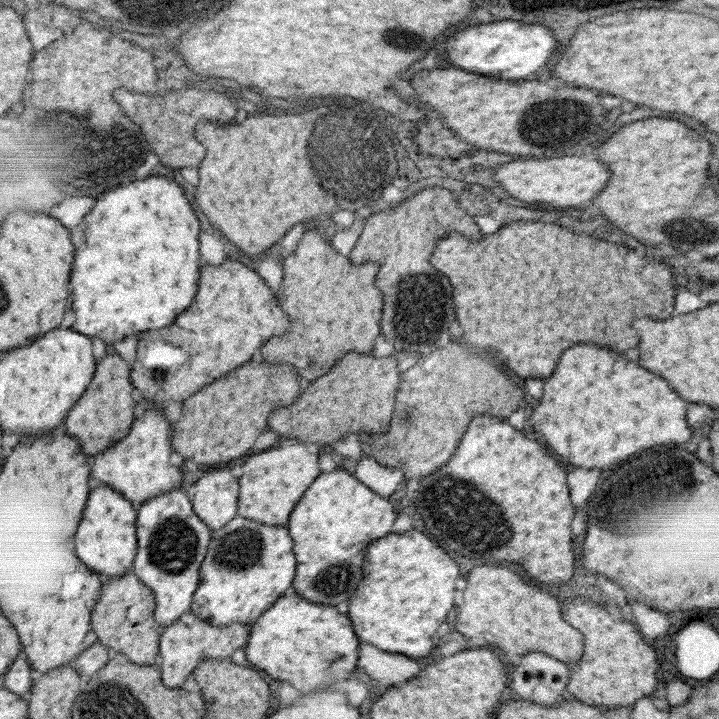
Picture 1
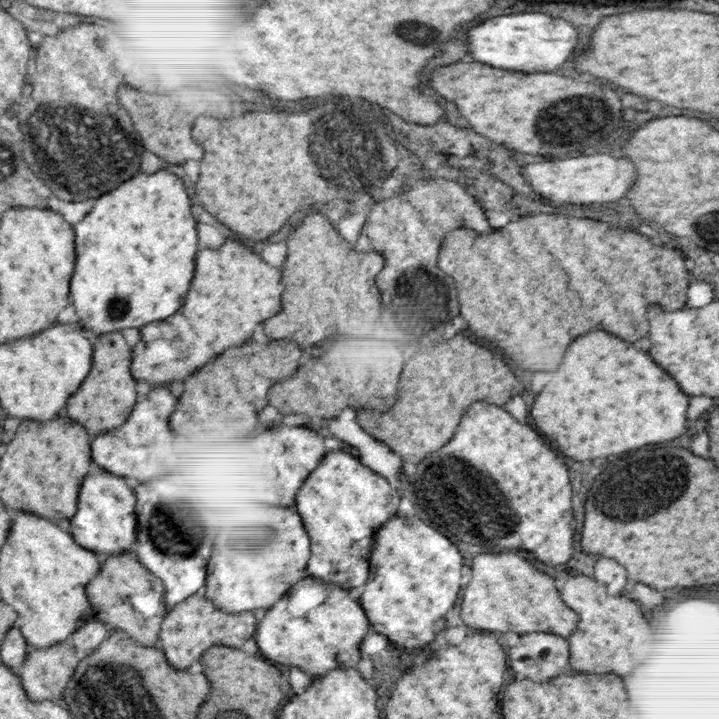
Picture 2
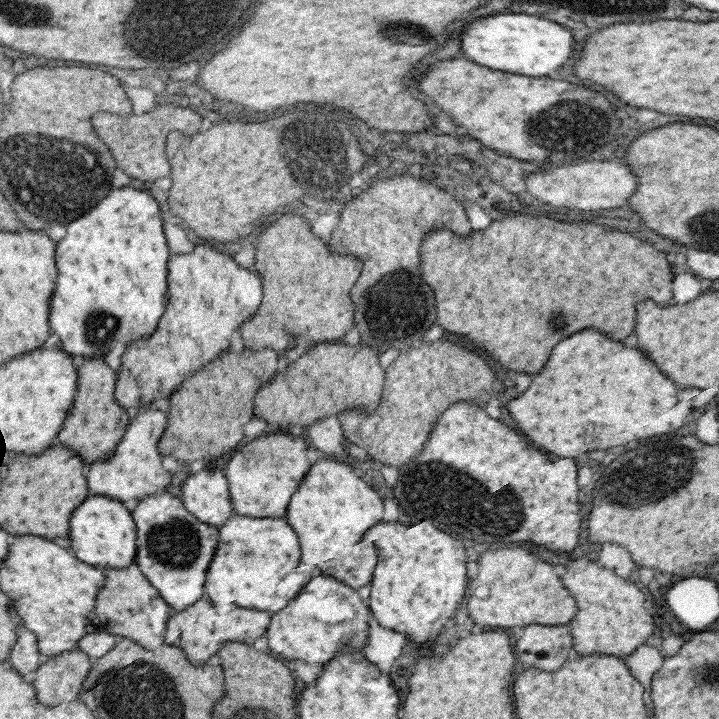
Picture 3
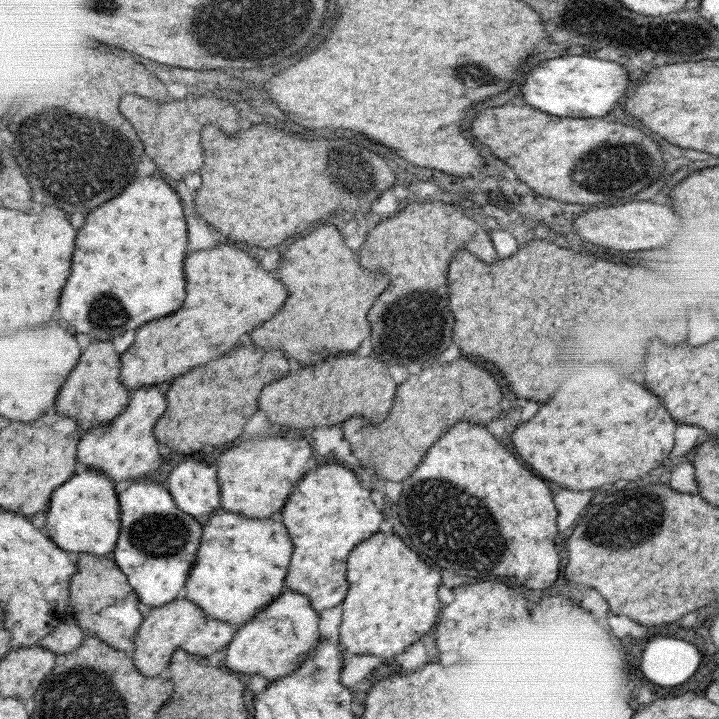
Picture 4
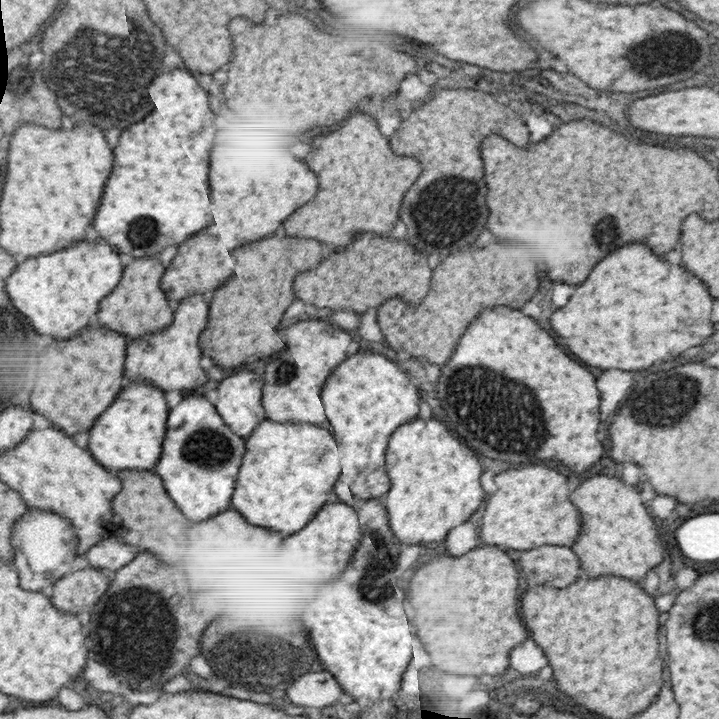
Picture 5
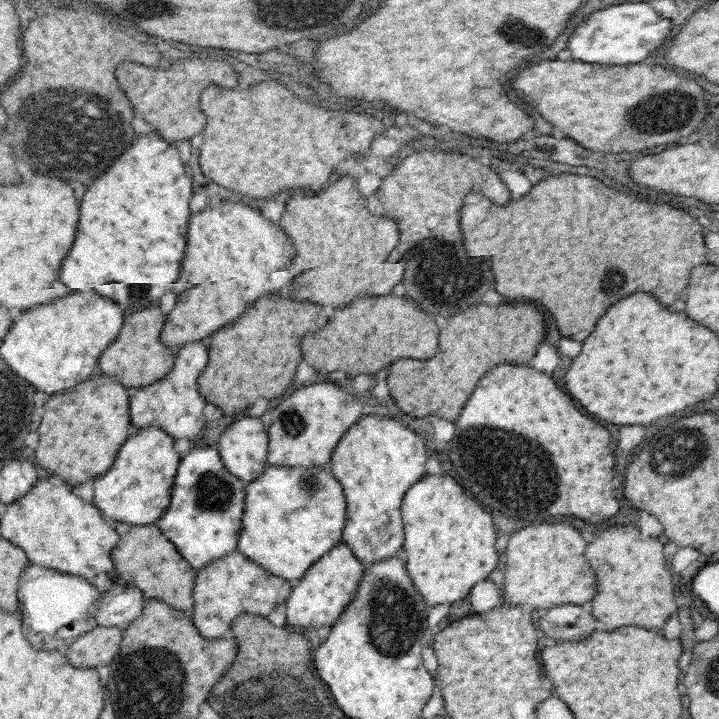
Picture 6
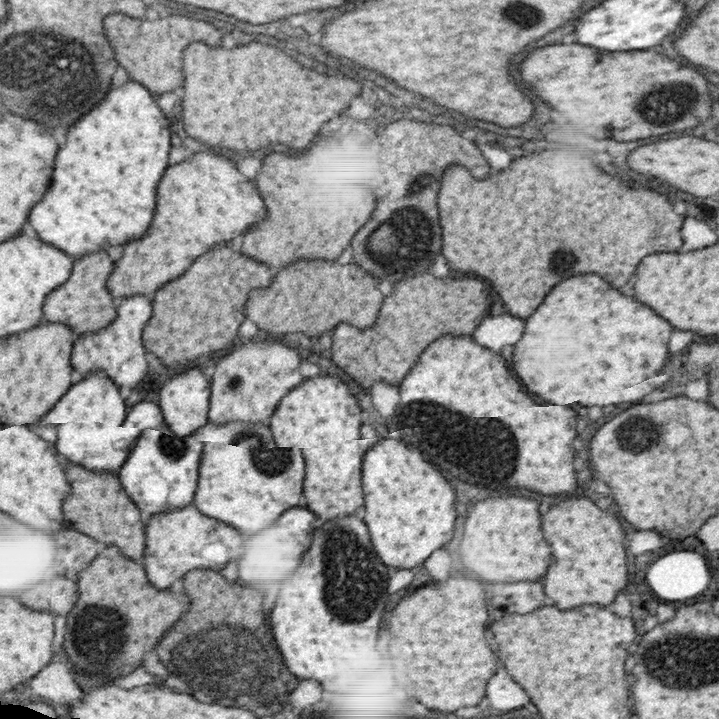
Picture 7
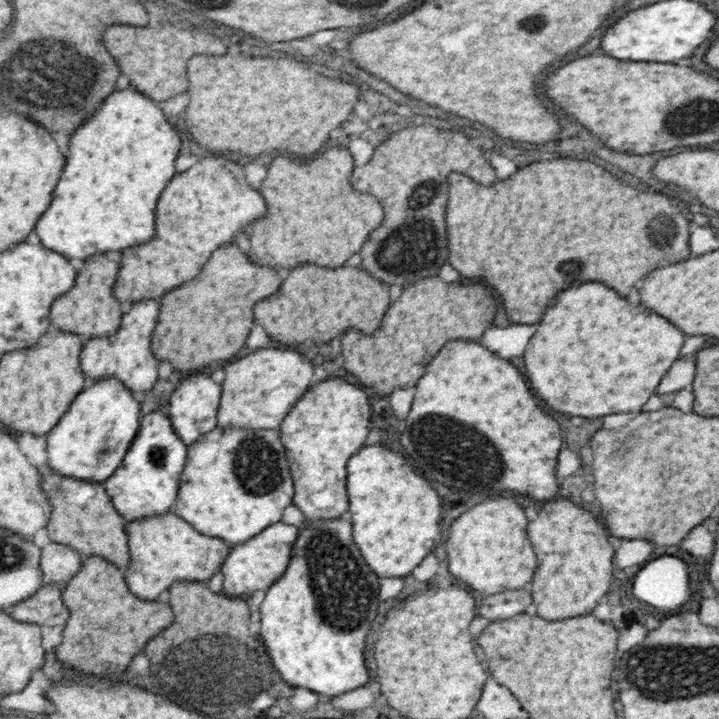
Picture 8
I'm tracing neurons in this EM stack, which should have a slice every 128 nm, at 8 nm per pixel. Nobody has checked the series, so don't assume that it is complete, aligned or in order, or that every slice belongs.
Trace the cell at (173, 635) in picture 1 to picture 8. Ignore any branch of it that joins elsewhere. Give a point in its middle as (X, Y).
(167, 549)

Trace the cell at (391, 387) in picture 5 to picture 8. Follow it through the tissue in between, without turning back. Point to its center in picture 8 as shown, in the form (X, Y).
(330, 424)

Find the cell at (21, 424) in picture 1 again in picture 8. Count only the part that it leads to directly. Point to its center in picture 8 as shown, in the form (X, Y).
(6, 304)

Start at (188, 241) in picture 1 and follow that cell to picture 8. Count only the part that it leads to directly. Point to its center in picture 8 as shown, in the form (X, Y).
(121, 162)

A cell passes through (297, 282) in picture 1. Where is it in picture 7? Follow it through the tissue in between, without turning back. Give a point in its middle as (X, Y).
(315, 213)

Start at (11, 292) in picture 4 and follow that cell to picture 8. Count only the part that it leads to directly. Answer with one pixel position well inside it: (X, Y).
(0, 182)

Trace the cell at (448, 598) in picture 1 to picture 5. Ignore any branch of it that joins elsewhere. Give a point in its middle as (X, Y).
(438, 484)

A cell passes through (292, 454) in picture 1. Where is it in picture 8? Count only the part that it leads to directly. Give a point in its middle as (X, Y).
(258, 392)

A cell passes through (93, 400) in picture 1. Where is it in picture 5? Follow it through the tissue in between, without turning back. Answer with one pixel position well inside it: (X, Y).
(141, 306)

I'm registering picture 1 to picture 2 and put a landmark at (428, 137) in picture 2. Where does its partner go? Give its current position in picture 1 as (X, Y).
(428, 139)

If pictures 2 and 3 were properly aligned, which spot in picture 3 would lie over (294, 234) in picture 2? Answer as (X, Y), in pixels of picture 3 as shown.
(264, 248)

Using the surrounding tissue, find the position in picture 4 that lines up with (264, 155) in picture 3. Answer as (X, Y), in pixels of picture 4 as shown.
(300, 176)

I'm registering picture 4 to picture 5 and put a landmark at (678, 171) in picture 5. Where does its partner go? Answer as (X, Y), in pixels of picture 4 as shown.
(645, 285)

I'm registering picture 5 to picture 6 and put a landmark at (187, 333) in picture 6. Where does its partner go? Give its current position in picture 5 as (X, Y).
(185, 272)

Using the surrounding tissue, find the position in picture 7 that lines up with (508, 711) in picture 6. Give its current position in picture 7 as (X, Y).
(460, 690)

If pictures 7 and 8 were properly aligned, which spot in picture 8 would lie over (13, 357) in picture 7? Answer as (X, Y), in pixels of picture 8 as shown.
(24, 378)

